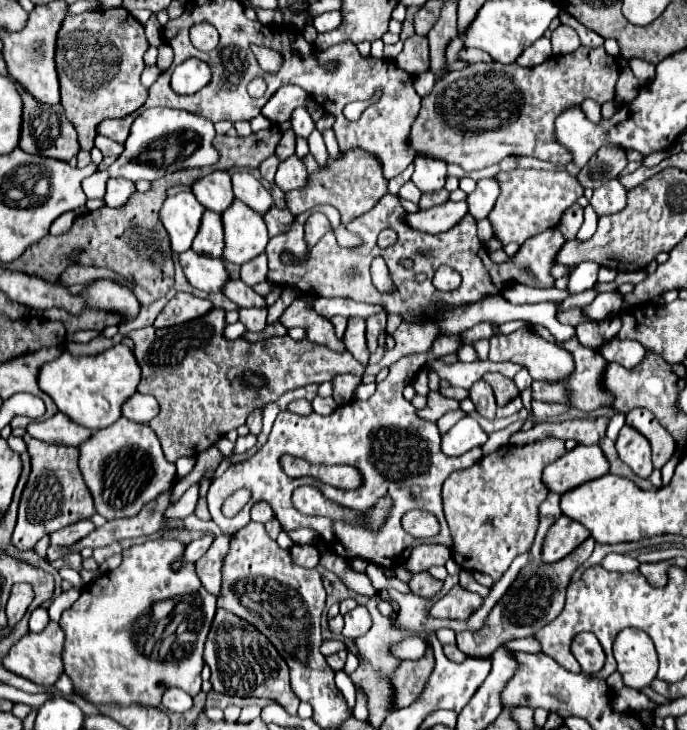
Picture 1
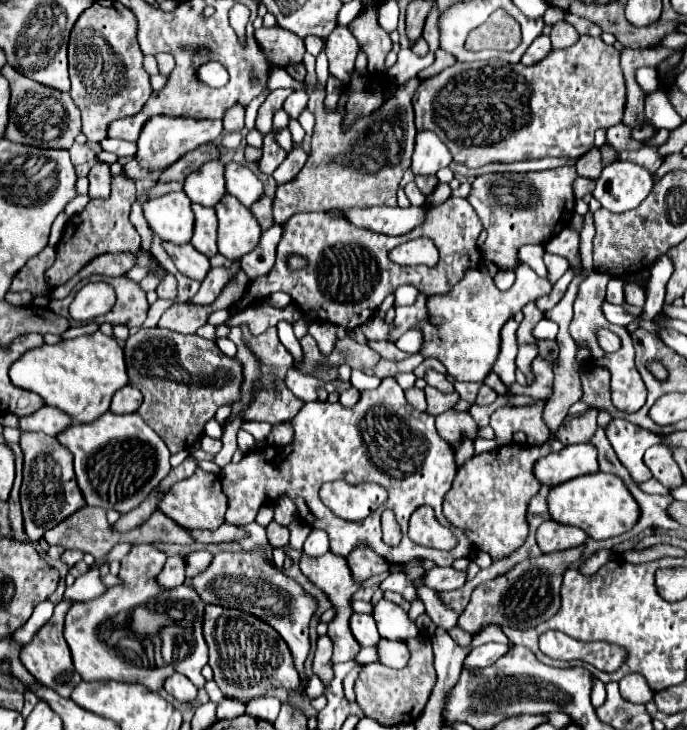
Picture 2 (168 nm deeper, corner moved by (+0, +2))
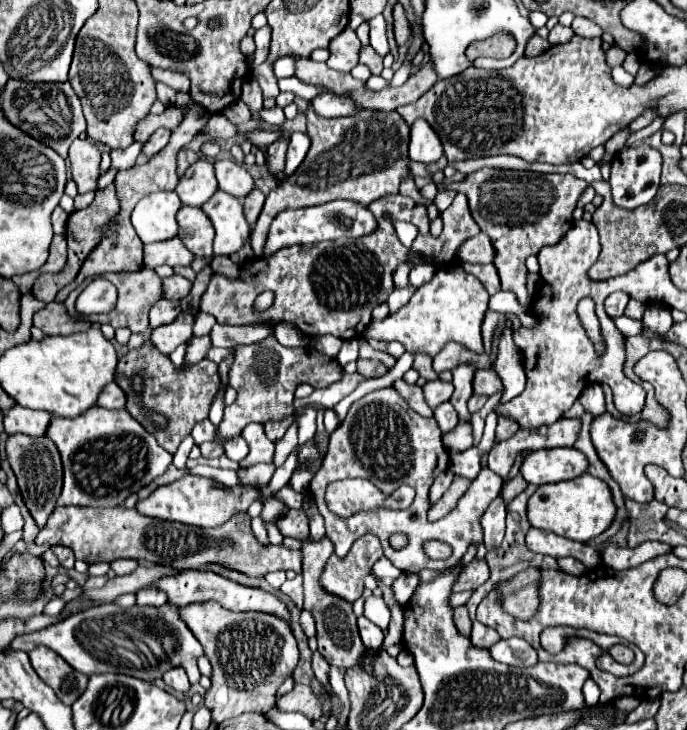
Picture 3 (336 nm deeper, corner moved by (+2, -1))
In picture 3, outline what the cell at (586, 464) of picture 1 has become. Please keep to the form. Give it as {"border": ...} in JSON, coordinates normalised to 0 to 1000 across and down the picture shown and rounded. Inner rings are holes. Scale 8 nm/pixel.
{"border":[[[836,612],[771,618],[757,634],[760,653],[774,664],[795,664],[836,656],[853,648],[853,642],[856,642],[853,626]]]}

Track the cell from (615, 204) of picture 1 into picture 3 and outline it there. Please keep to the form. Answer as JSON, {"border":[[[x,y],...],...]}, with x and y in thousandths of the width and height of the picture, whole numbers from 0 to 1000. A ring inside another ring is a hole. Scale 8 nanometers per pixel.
{"border":[[[943,199],[914,201],[914,204],[905,204],[900,212],[894,212],[891,240],[888,240],[894,278],[908,286],[923,286],[946,278],[961,256],[961,229],[964,229],[964,212]]]}

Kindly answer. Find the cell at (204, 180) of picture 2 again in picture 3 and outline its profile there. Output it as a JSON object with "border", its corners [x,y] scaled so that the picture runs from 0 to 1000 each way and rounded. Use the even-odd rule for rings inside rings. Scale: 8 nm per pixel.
{"border":[[[288,218],[274,229],[256,253],[256,264],[265,281],[294,284],[317,262],[311,226],[306,218]]]}

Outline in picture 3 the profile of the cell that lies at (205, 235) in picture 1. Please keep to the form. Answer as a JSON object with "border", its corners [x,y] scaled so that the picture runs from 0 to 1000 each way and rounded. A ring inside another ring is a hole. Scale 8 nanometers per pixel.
{"border":[[[265,284],[256,295],[259,303],[259,325],[265,333],[288,352],[309,352],[309,330],[311,330],[311,316],[309,316],[309,303],[297,295],[291,284]]]}

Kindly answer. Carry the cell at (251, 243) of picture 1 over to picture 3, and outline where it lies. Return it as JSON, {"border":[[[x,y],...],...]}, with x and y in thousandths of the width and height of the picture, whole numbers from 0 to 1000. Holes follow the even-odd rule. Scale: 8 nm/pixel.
{"border":[[[314,262],[294,286],[314,314],[311,349],[338,349],[352,341],[364,325],[364,308],[352,292],[352,275],[326,262]]]}

